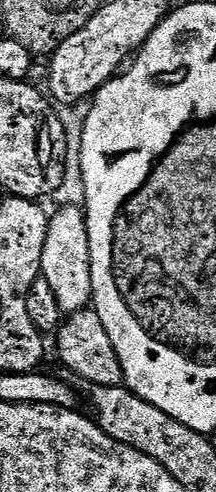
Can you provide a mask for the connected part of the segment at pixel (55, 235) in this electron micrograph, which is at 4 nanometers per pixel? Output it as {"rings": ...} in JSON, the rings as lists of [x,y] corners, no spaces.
{"rings":[[[54,213],[49,219],[47,240],[43,244],[41,278],[47,284],[51,284],[51,292],[55,292],[55,300],[59,304],[62,315],[70,316],[77,310],[86,309],[93,301],[91,244],[84,213],[57,213],[59,214]]]}

